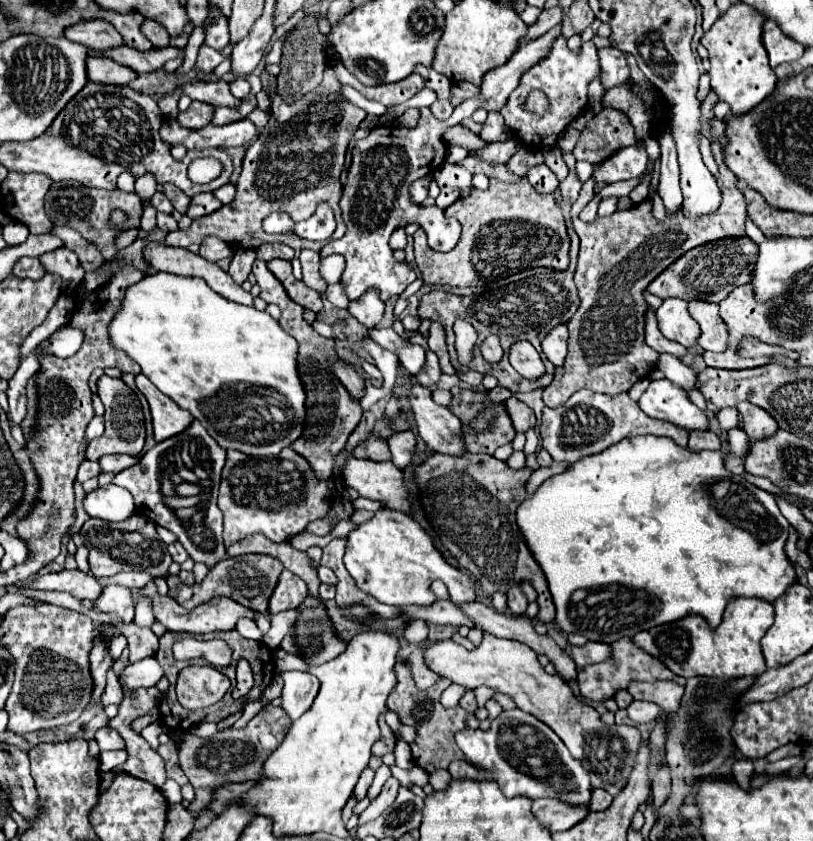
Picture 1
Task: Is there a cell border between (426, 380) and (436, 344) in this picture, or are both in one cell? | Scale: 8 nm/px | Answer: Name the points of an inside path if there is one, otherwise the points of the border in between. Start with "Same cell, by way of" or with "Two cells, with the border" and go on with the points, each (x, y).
Two cells, with the border (428, 349), (431, 350), (431, 352), (434, 352), (439, 357), (439, 366), (442, 374)

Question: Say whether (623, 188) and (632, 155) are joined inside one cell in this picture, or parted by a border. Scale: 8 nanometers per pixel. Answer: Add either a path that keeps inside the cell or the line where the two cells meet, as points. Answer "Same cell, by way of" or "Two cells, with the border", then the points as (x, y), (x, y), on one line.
Two cells, with the border (608, 183), (612, 184), (641, 177), (641, 174), (647, 169), (649, 160)

